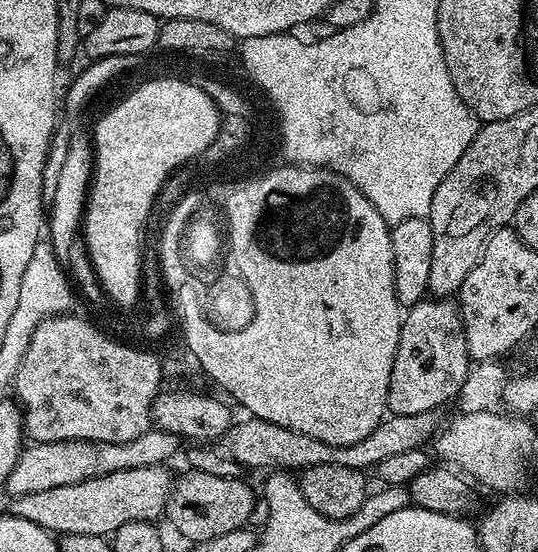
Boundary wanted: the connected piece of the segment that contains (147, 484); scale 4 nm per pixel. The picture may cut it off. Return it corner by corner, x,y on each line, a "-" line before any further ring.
164,465
123,468
123,472
107,472
102,478
83,480
79,484
67,484
63,488
46,488
44,492
31,492
16,503
16,513
23,520
31,520
54,536
82,534
83,536
111,536
123,524
153,522
165,512
169,493
173,490
174,475
169,475

